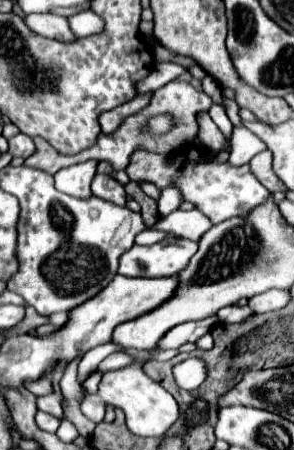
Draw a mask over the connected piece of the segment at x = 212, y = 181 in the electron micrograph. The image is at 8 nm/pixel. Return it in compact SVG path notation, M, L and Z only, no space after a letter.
M194 143L184 145L182 151L172 153L172 155L158 155L146 149L138 149L134 151L134 155L130 155L130 163L124 171L128 173L130 181L136 181L136 183L154 183L158 189L164 189L170 185L178 187L182 193L182 199L190 201L214 225L230 217L244 215L256 205L266 201L270 193L250 173L248 165L232 167L230 163L218 163L210 159L210 155L202 149L204 147L198 147Z

